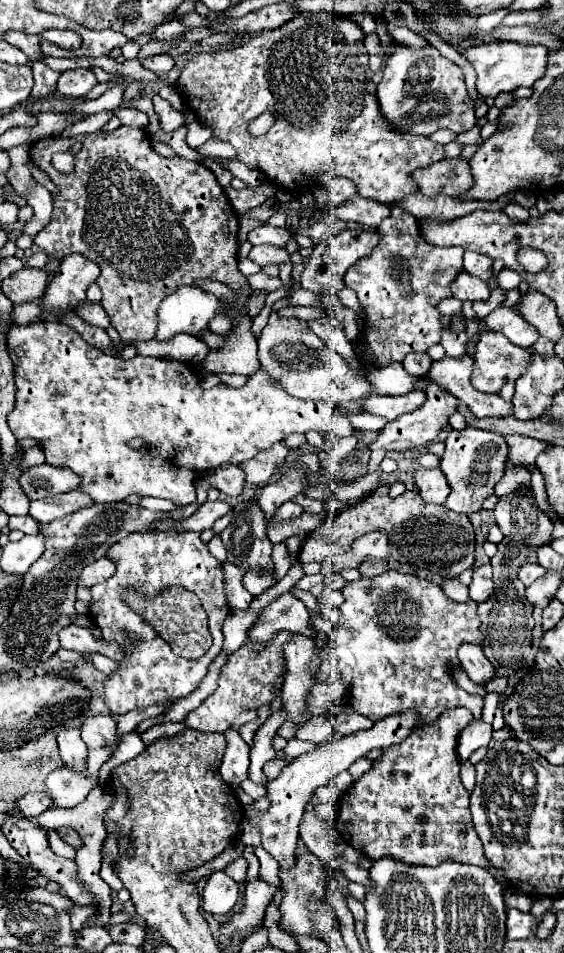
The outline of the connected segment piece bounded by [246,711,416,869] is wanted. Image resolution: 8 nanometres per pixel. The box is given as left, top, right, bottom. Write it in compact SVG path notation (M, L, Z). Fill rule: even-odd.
M412 711L408 715L396 715L392 719L382 719L378 721L372 729L362 731L362 733L354 733L336 741L328 741L324 745L318 747L318 751L306 753L298 759L294 759L290 765L284 767L284 771L266 783L268 791L268 799L270 799L270 809L266 813L256 813L246 811L248 813L248 821L260 827L262 833L262 847L278 861L280 869L292 869L296 865L296 841L298 841L298 825L300 819L304 815L304 807L310 801L312 793L316 787L328 783L334 775L346 771L358 757L364 757L370 749L374 747L388 747L388 745L396 745L400 741L406 739L406 735L412 733L416 725L416 715L412 715Z

